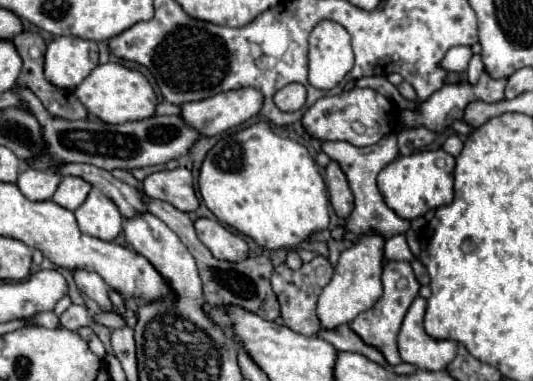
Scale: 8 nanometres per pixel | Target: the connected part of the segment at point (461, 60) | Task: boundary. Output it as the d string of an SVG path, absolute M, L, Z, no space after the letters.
M455 46L455 48L451 48L451 50L445 54L441 66L443 66L445 70L453 70L453 72L456 73L465 72L471 54L473 54L473 52L471 52L469 46Z

